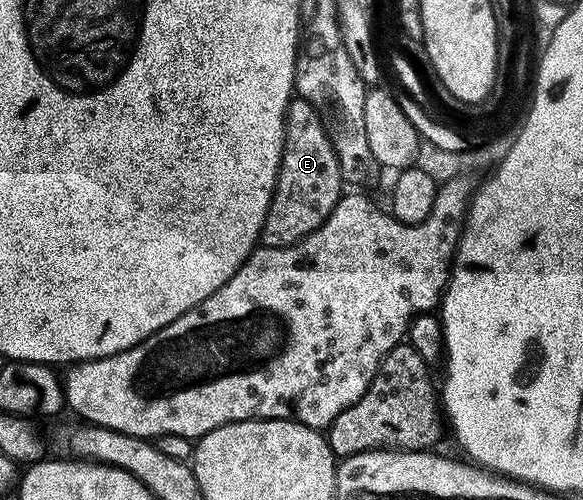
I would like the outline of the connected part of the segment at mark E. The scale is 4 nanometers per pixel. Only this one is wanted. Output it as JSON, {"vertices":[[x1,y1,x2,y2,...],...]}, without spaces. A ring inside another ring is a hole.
{"vertices":[[305,97,290,100,285,115,285,147,267,217,258,242,269,248,291,247,315,231,341,199,345,177,324,120]]}

